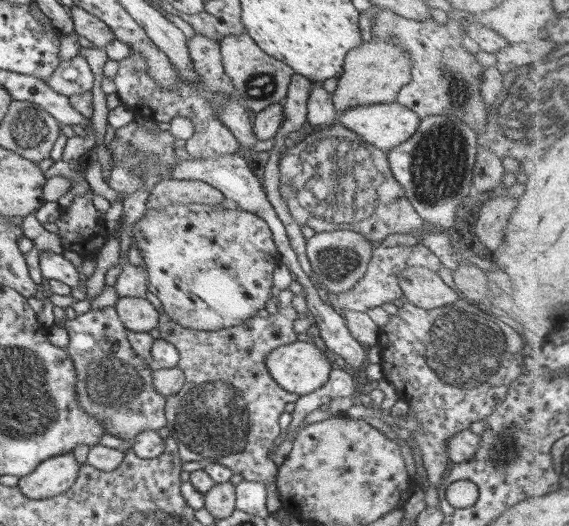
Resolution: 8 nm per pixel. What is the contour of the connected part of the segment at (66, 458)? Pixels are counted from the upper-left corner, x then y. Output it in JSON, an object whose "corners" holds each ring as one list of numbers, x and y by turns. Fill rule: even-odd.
{"corners":[[72,453,60,454,43,460,27,475,18,477,17,488,30,500,42,500,64,492,78,474,80,464]]}

